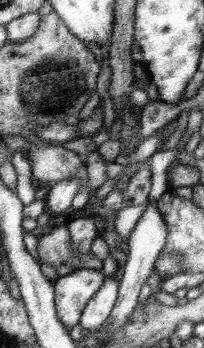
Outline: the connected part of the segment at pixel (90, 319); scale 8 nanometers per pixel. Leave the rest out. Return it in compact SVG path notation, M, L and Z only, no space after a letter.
M115 275L109 276L108 281L103 283L99 293L87 304L78 328L93 332L100 329L107 322L112 309L119 300L118 286L120 286L120 283Z

